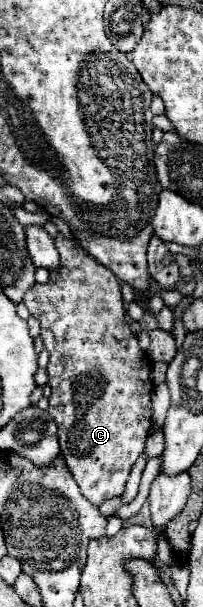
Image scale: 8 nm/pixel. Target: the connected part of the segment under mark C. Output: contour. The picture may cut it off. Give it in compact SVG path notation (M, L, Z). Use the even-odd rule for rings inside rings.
M57 233L55 237L55 247L59 251L59 269L55 273L49 273L49 281L47 283L35 283L23 297L29 313L41 321L41 339L43 339L43 345L45 349L49 351L49 367L47 367L47 373L49 373L49 385L53 389L51 397L49 397L49 415L55 419L57 423L57 433L59 433L59 447L61 447L61 453L65 457L65 463L71 471L71 475L75 477L81 493L93 503L93 505L101 505L103 501L111 499L111 497L119 497L123 495L125 491L125 485L127 485L127 479L129 479L129 473L135 465L135 461L139 459L139 455L145 451L145 439L153 427L151 423L151 391L153 391L153 383L151 383L151 359L147 357L147 353L141 351L139 343L137 343L137 337L133 335L129 323L125 321L125 305L123 305L123 299L121 299L121 285L119 285L119 279L109 271L105 269L103 265L99 265L93 257L85 255L85 253L77 253L81 249L75 247L75 243L71 239L67 239L63 233ZM77 331L101 331L101 333L87 333L83 335L79 341L77 341Z

